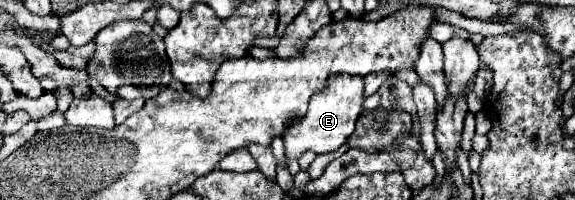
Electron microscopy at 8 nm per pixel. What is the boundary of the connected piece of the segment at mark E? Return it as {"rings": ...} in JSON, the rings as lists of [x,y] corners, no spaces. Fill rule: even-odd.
{"rings":[[[329,77],[329,85],[317,95],[311,97],[309,109],[297,125],[291,125],[289,131],[283,135],[285,141],[285,155],[287,159],[299,159],[301,153],[329,153],[339,149],[349,135],[355,131],[355,123],[363,109],[363,79],[361,77]]]}

